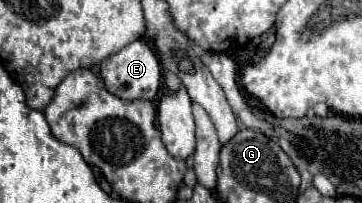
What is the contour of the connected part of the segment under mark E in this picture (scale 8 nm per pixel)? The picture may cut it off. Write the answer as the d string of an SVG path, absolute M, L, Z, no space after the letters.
M137 39L133 43L129 43L127 47L123 47L119 53L109 55L107 59L101 61L99 65L99 73L105 81L105 87L127 101L133 99L155 99L155 95L161 88L162 67L157 59L157 55L153 53L151 45L145 39Z

